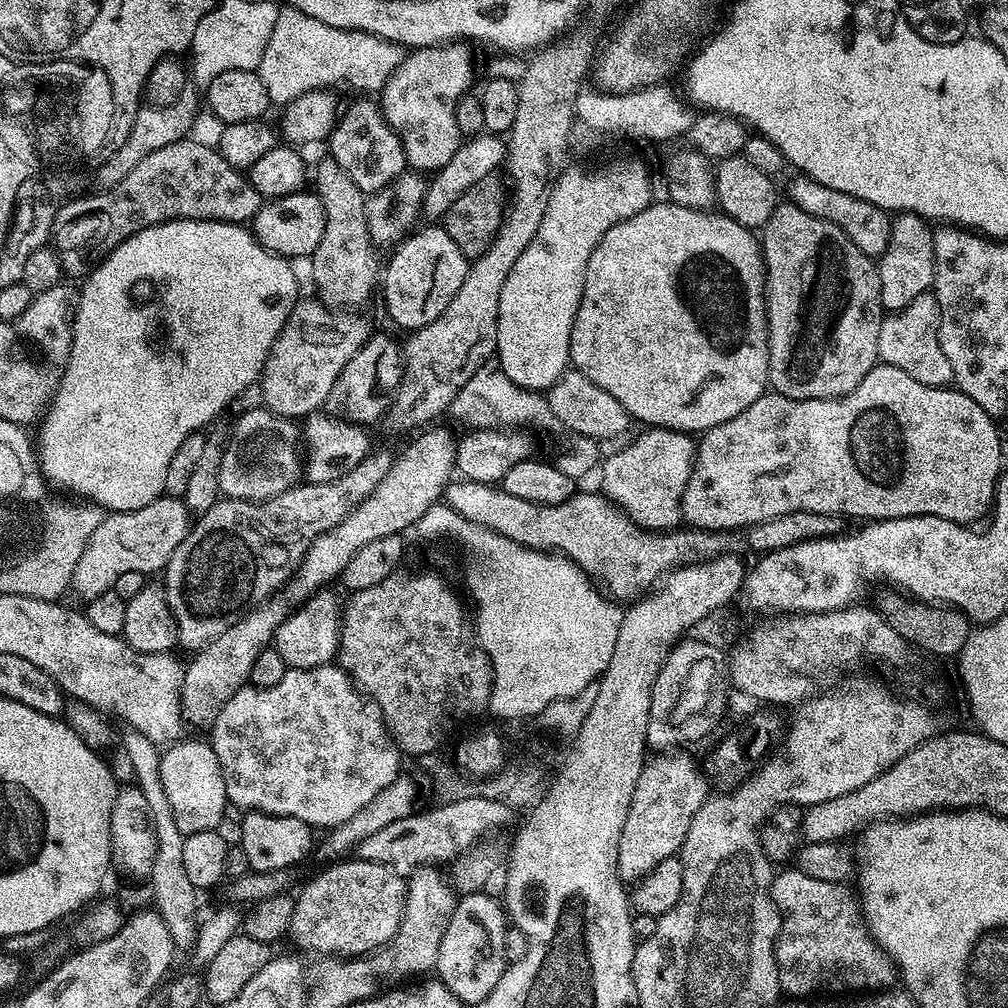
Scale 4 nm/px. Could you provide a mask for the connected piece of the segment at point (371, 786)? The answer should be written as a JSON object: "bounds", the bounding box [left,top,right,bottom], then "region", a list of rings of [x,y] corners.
{"bounds":[210,663,402,830],"region":[[[335,663],[323,664],[317,668],[288,668],[285,677],[270,688],[245,686],[238,689],[234,698],[230,698],[230,702],[226,702],[226,706],[222,706],[222,710],[212,721],[210,731],[212,731],[210,743],[222,766],[222,778],[226,782],[229,805],[236,807],[237,804],[240,810],[302,818],[302,822],[311,824],[316,830],[320,830],[320,828],[331,830],[342,822],[346,822],[346,818],[354,818],[354,814],[358,814],[358,810],[362,810],[362,806],[366,806],[366,802],[370,802],[375,796],[382,794],[382,790],[386,790],[386,786],[390,786],[390,782],[394,782],[402,772],[402,768],[400,768],[402,753],[388,734],[388,727],[384,725],[380,707],[361,695],[352,679],[345,674],[343,668]]]}

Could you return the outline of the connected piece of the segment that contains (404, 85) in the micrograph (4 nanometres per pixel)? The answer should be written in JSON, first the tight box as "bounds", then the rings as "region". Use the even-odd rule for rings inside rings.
{"bounds":[378,42,472,174],"region":[[[443,42],[409,51],[378,93],[380,113],[398,134],[407,167],[421,174],[439,172],[460,149],[456,104],[469,95],[472,84],[472,52],[467,46],[464,42]]]}

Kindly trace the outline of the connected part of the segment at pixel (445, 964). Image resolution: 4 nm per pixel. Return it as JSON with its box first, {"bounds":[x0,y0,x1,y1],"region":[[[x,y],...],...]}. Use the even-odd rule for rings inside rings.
{"bounds":[435,891,506,1006],"region":[[[487,891],[469,892],[461,895],[456,901],[456,909],[446,926],[446,934],[442,934],[442,946],[438,946],[435,975],[441,984],[445,984],[465,1006],[479,1006],[498,986],[506,967],[505,933],[506,909],[499,899],[488,896]]]}

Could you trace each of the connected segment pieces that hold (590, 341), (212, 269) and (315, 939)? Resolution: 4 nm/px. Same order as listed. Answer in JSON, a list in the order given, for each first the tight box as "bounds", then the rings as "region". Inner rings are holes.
[{"bounds":[570,202,768,434],"region":[[[653,202],[646,210],[634,214],[626,222],[618,222],[594,246],[590,262],[586,262],[582,302],[570,330],[571,367],[580,371],[594,382],[594,385],[616,398],[633,421],[641,420],[644,426],[653,428],[673,428],[676,432],[703,434],[708,429],[742,414],[759,396],[765,395],[768,383],[768,305],[766,303],[766,273],[764,253],[757,233],[742,226],[734,218],[719,210],[687,208],[671,202]]]},{"bounds":[38,220,298,512],"region":[[[171,220],[165,224],[155,224],[146,230],[142,230],[138,234],[134,234],[130,238],[126,238],[122,243],[116,246],[116,249],[108,253],[91,272],[88,273],[83,281],[84,289],[81,287],[78,292],[76,301],[76,319],[72,321],[72,349],[70,350],[70,358],[66,370],[60,379],[60,385],[56,388],[56,395],[52,397],[46,411],[43,413],[40,424],[40,444],[38,440],[38,459],[40,461],[40,471],[44,473],[44,479],[49,485],[57,484],[60,488],[65,488],[68,492],[73,492],[76,498],[83,498],[85,501],[91,502],[93,505],[99,506],[108,512],[129,512],[130,510],[142,510],[142,506],[150,506],[150,502],[154,502],[164,492],[164,483],[166,482],[166,470],[170,466],[170,458],[174,458],[174,453],[178,450],[178,446],[182,446],[182,442],[186,442],[186,438],[190,434],[207,429],[207,424],[235,398],[239,392],[244,392],[248,387],[255,385],[259,381],[266,358],[270,354],[270,350],[274,346],[274,342],[278,338],[278,334],[282,330],[282,326],[286,322],[286,318],[292,312],[292,307],[296,305],[298,293],[296,293],[296,272],[291,268],[289,261],[283,256],[274,256],[267,252],[255,236],[247,227],[239,224],[227,224],[226,222],[218,222],[217,220]]]},{"bounds":[290,858,405,958],"region":[[[344,858],[339,862],[329,863],[306,884],[299,889],[300,896],[295,897],[290,936],[291,939],[296,939],[298,947],[316,952],[312,954],[319,954],[324,958],[359,958],[369,955],[392,939],[398,930],[400,919],[404,917],[405,877],[373,860]]]}]

